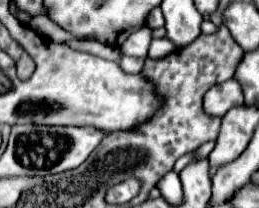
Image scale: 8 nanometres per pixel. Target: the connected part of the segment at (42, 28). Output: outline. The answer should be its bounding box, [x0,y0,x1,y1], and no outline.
[28,16,94,42]

